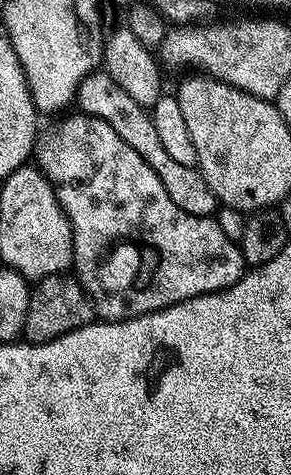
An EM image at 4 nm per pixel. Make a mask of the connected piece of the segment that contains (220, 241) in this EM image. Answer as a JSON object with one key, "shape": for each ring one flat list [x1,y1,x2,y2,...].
{"shape":[[64,115,59,118,64,120,48,128,46,125,36,135,33,164,55,189,55,196,67,215,73,238,73,272,87,291,96,313,107,322,132,320,134,316,159,312,194,296,232,288,245,275,243,251,236,241,225,238,218,219,185,214,169,198,149,162,127,145,109,122,96,116,74,115]]}

